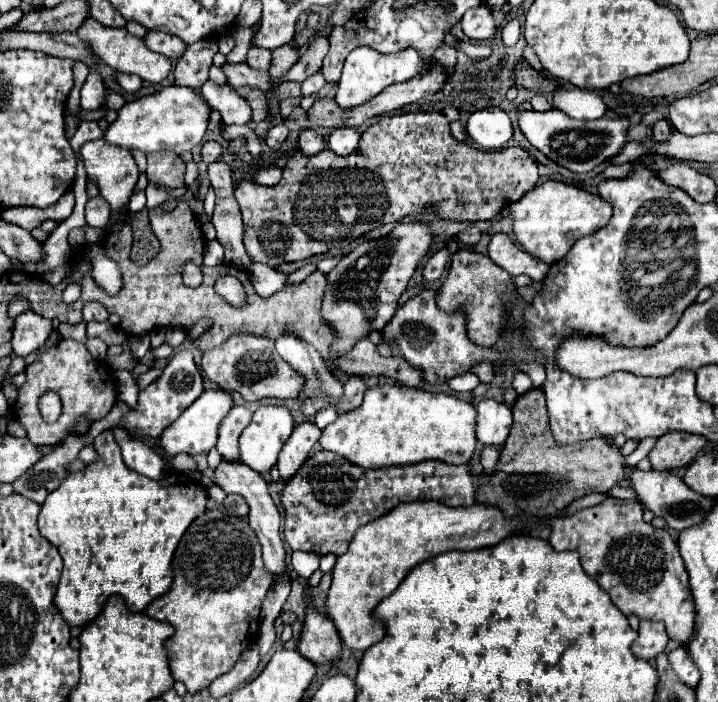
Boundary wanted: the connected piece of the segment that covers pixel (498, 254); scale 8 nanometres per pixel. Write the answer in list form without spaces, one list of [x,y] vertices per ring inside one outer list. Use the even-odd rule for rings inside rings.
[[[495,234],[489,242],[489,258],[499,264],[503,270],[507,270],[511,276],[519,276],[519,274],[527,274],[533,280],[541,282],[547,272],[549,266],[545,262],[541,262],[539,258],[527,254],[525,250],[521,250],[507,234]]]

